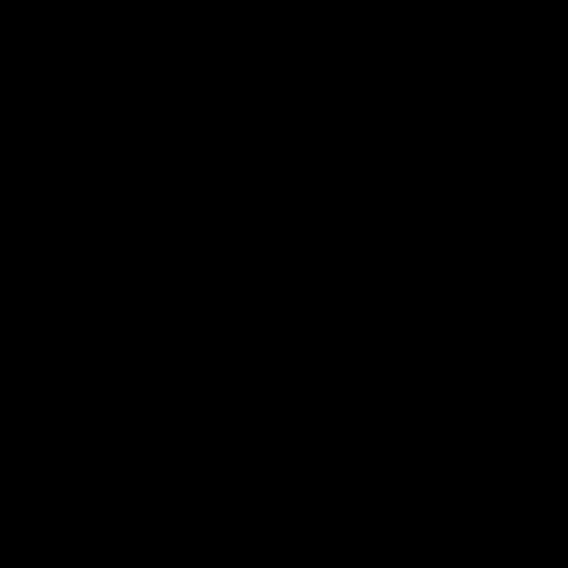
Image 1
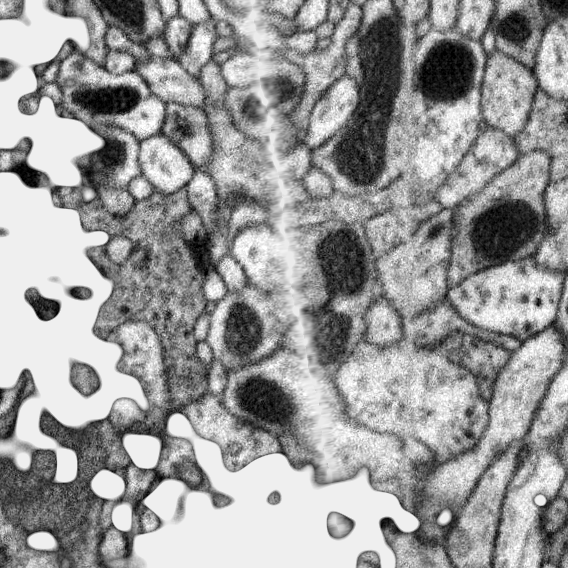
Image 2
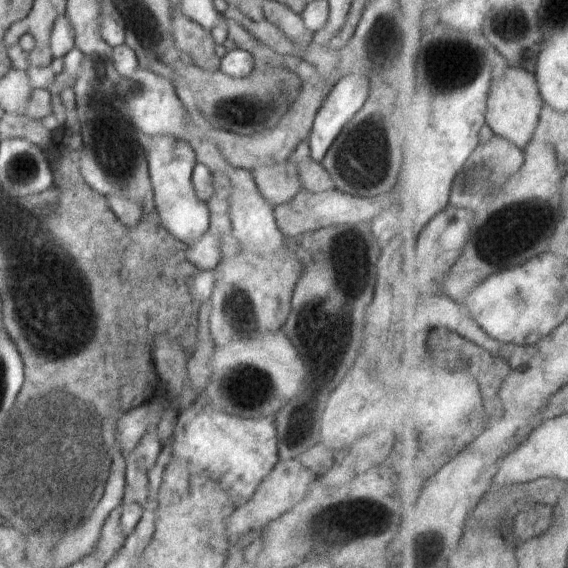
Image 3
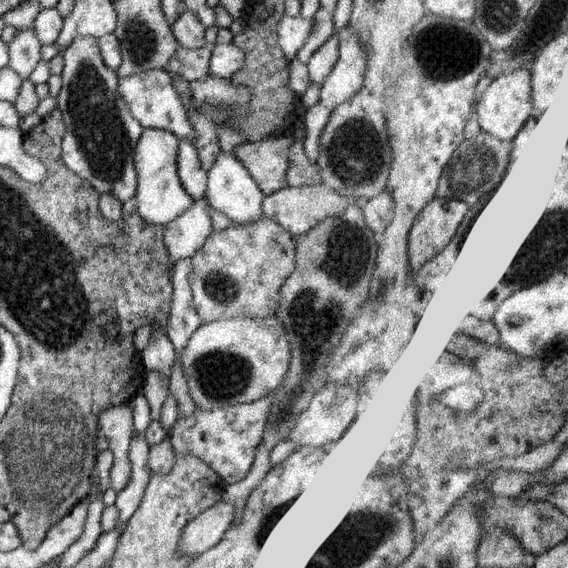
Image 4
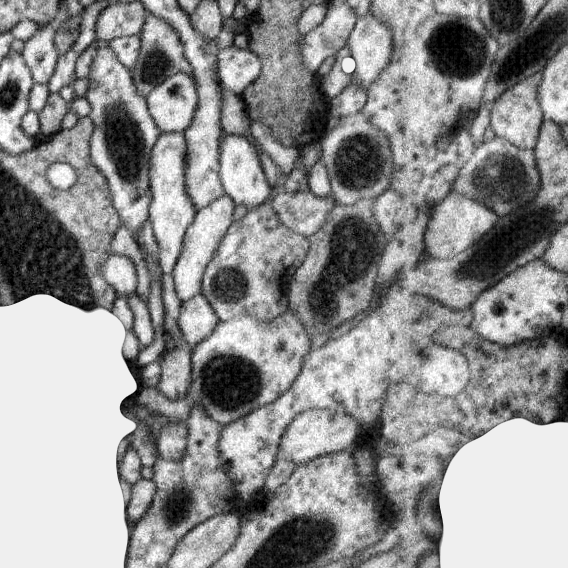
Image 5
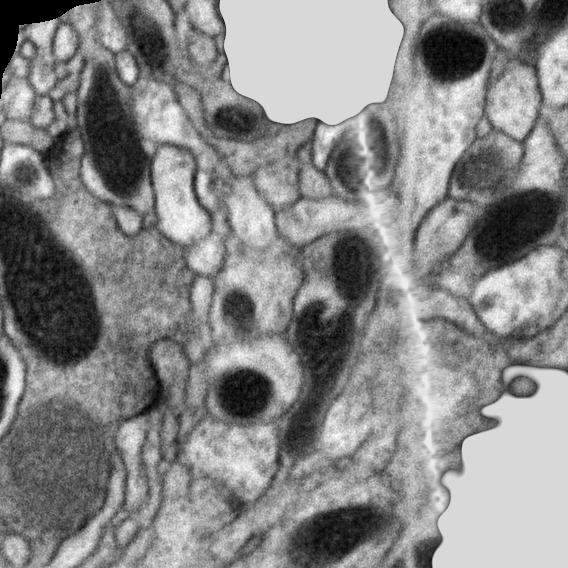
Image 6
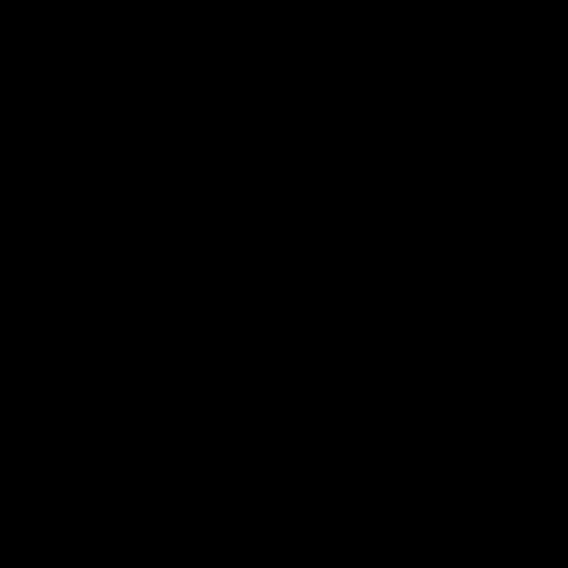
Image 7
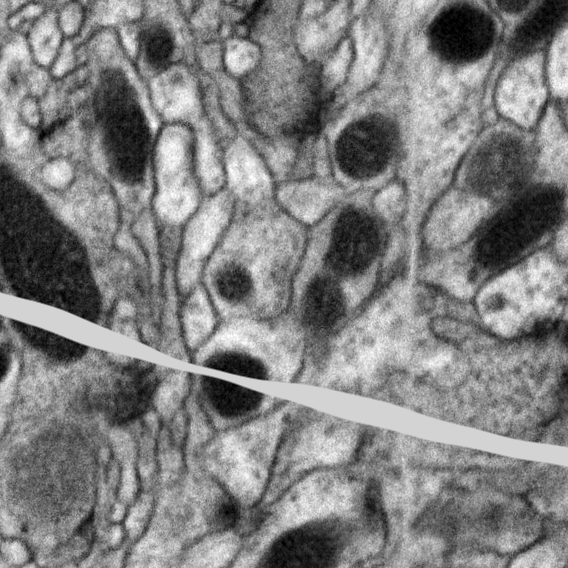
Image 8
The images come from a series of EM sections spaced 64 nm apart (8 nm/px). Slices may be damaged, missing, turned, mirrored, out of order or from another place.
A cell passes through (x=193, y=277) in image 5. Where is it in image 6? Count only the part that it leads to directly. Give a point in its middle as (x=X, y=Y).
(x=205, y=258)

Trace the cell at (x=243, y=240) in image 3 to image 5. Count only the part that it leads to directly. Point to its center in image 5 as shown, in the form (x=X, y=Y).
(x=242, y=177)

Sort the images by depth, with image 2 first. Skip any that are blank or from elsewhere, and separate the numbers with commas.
2, 3, 6, 4, 8, 5

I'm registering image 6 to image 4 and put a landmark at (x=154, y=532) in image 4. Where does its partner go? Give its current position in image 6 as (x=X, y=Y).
(x=169, y=546)

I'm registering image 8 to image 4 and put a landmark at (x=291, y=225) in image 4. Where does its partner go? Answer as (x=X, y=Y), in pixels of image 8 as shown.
(x=301, y=217)

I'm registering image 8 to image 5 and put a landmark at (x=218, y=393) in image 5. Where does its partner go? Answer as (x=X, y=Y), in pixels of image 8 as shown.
(x=217, y=397)

